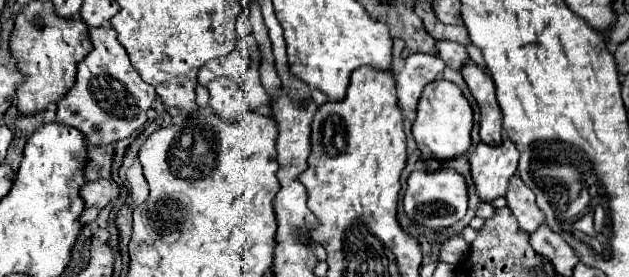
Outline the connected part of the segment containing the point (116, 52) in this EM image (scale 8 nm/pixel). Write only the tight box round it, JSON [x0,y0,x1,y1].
[55,25,157,147]

